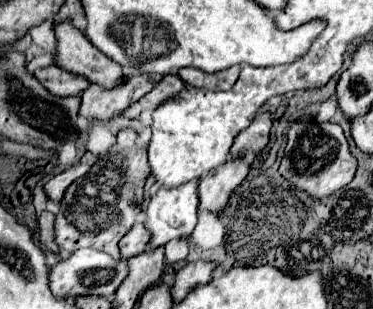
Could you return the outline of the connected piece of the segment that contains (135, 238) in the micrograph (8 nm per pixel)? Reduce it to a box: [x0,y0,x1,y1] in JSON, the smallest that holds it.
[120,224,150,258]

